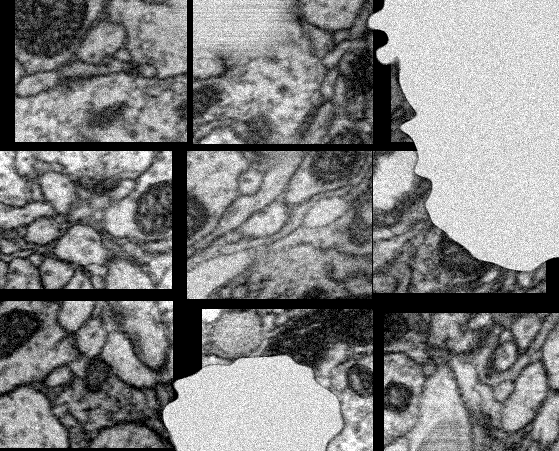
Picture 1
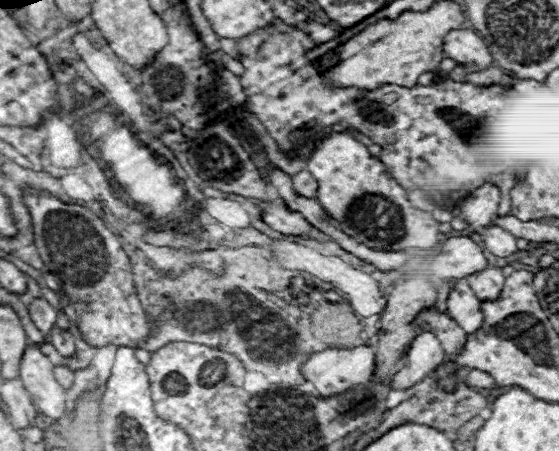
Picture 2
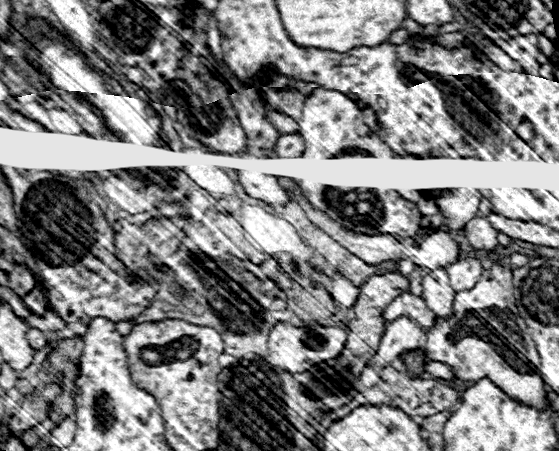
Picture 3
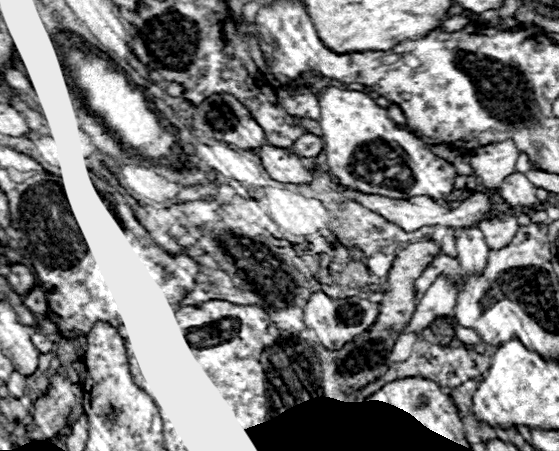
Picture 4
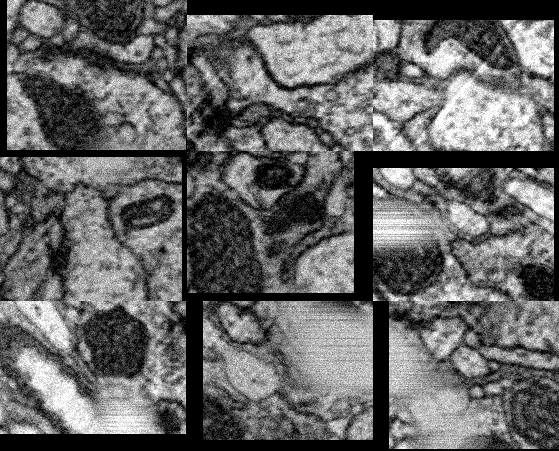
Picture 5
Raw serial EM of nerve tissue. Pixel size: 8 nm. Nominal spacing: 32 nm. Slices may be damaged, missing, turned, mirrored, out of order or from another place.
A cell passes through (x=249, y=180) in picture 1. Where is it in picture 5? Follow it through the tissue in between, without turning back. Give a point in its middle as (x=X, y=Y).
(x=266, y=311)

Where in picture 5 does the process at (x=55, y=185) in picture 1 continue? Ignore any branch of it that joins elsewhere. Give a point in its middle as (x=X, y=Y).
(x=439, y=337)

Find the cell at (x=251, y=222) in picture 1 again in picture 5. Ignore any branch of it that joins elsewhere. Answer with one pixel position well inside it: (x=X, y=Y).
(x=240, y=326)

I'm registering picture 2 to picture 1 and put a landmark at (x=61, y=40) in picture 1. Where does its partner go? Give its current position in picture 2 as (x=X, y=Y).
(x=511, y=49)

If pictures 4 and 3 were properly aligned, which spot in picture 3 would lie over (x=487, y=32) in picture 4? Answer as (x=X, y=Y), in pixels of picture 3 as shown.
(x=430, y=46)

